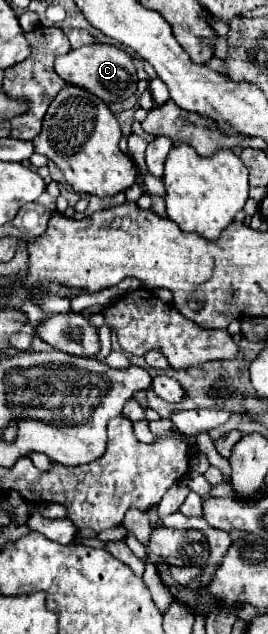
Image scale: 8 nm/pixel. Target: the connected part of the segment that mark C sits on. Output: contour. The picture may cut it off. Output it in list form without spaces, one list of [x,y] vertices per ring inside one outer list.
[[[93,43],[93,45],[79,47],[75,51],[69,51],[67,55],[61,55],[55,59],[55,71],[67,85],[81,87],[81,89],[97,95],[105,103],[123,101],[137,93],[137,71],[135,71],[133,59],[129,53],[125,53],[123,49],[113,47],[113,45]]]

